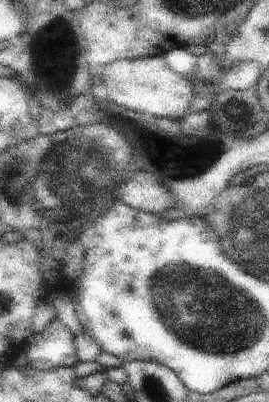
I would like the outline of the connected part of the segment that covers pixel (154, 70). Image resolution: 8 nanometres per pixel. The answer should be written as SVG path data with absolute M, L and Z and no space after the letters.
M162 54L136 58L133 60L116 60L107 65L103 71L101 92L118 105L158 117L180 121L189 109L195 97L192 92L193 82L168 65Z

